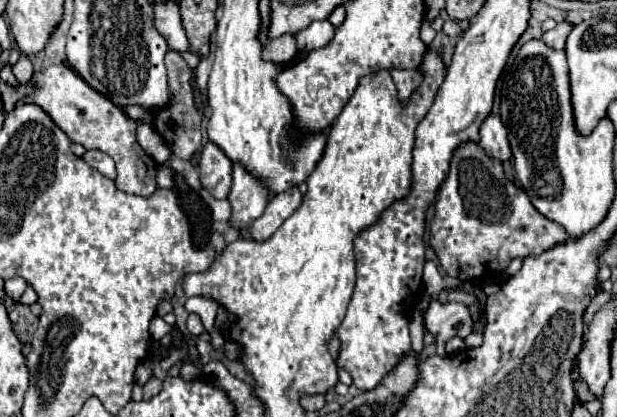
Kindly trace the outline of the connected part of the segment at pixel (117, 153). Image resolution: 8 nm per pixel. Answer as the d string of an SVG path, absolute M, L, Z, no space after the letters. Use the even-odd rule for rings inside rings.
M64 63L50 65L46 71L34 73L30 83L34 91L24 95L18 103L32 103L44 109L50 119L70 137L70 141L84 145L84 149L108 153L116 163L116 187L120 191L142 197L150 197L156 191L156 165L136 141L136 121L122 113L120 107L86 85L86 81L82 81L82 77L78 77L78 73L74 73L74 69Z

